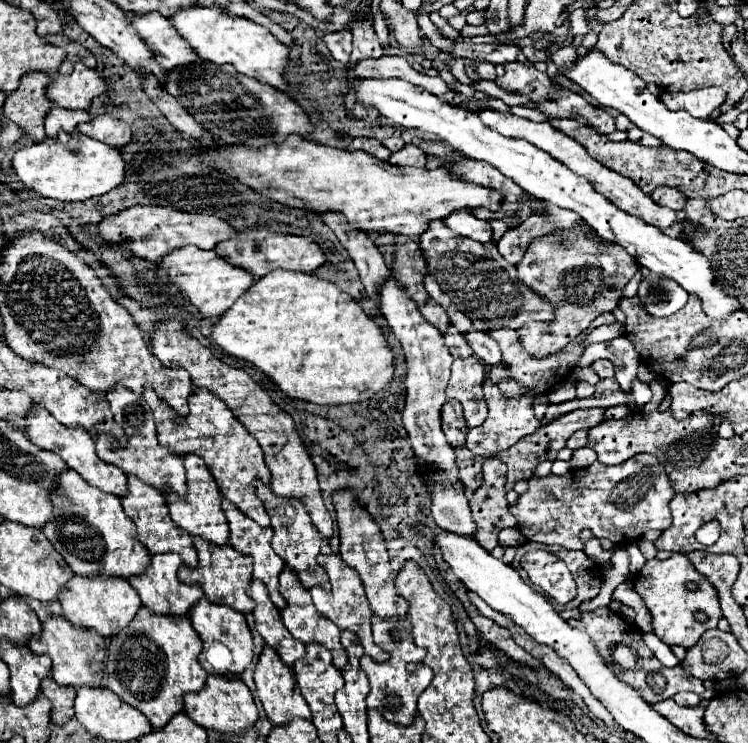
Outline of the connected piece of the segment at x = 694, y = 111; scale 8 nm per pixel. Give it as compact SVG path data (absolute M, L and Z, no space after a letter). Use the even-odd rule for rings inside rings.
M703 88L693 92L663 92L661 102L669 110L685 110L693 118L705 120L717 106L721 106L727 100L727 92L723 88Z

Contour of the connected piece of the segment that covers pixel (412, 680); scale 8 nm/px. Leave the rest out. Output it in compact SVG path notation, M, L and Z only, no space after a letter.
M373 614L373 638L375 644L389 652L387 662L375 662L367 654L361 656L361 666L369 676L369 694L367 694L367 706L379 710L389 722L407 726L413 720L413 712L417 710L417 698L421 692L431 684L433 670L423 664L425 648L419 648L413 642L411 634L411 622L407 618L377 618Z

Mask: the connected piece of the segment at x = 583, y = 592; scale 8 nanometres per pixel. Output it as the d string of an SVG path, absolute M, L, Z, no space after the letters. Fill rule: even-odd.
M545 546L545 550L553 552L559 556L571 570L575 582L577 582L577 598L567 606L567 608L579 608L583 602L595 598L601 588L601 568L587 558L585 552L573 552L573 550L563 550L561 546Z

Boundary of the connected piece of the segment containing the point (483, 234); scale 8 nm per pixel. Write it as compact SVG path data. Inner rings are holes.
M463 212L463 214L451 214L451 218L447 218L445 222L453 232L465 236L465 238L471 238L471 240L477 240L477 242L491 242L491 226L489 222L485 220L479 220L475 218L473 214L469 212Z

